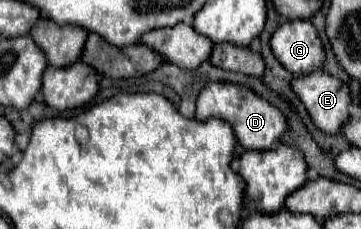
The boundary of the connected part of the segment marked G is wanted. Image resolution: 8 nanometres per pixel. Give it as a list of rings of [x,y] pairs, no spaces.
[[[287,20],[287,22],[283,22],[283,24],[275,30],[275,36],[271,36],[269,46],[271,46],[273,56],[275,56],[293,76],[309,74],[311,70],[321,70],[323,60],[325,60],[325,52],[323,52],[321,40],[317,38],[317,32],[315,32],[315,28],[313,28],[313,24],[311,24],[309,20]]]

